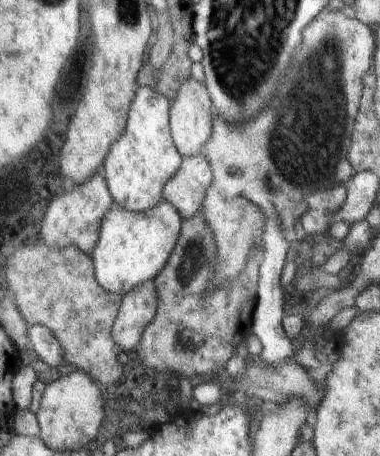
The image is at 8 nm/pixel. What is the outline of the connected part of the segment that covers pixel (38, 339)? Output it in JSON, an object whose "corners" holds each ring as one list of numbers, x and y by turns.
{"corners":[[28,325,27,337,29,351,35,352,50,368,56,369,59,365,65,365,63,346,48,327]]}

